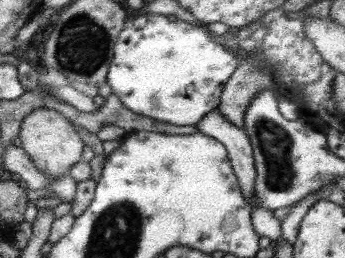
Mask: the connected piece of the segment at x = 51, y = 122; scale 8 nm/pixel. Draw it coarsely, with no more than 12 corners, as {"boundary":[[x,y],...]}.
{"boundary":[[55,109],[31,111],[21,148],[35,168],[61,180],[82,161],[84,143]]}

